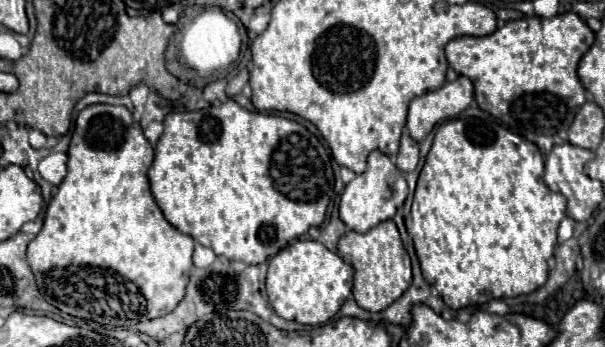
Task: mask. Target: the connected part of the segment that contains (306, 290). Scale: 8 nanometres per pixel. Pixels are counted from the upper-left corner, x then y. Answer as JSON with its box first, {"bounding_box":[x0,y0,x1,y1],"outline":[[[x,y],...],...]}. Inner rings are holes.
{"bounding_box":[267,240,353,326],"outline":[[[297,240],[277,252],[269,260],[267,270],[267,296],[273,310],[299,324],[319,326],[333,318],[341,304],[349,298],[353,286],[353,268],[345,264],[335,252],[327,250],[315,240]]]}

